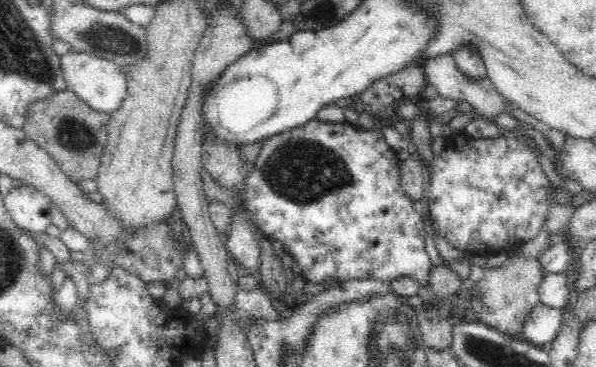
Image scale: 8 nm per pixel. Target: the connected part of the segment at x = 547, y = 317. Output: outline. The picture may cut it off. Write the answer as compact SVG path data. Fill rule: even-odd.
M539 303L526 317L521 337L534 345L547 348L560 329L561 319L561 309Z

